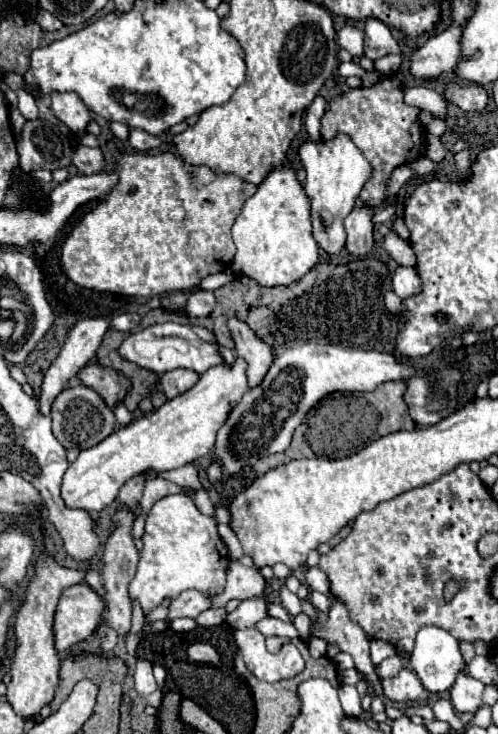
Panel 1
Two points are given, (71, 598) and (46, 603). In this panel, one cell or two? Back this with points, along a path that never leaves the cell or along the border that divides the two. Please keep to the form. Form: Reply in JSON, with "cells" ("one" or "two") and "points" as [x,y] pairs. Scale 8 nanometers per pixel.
{"cells":"two","points":[[62,656],[57,653],[54,644],[53,621],[56,608],[60,596],[66,588],[83,583]]}

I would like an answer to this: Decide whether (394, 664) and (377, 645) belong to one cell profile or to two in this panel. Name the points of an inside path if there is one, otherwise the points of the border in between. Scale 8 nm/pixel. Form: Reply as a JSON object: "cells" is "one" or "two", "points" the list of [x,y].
{"cells":"two","points":[[376,666],[380,664],[382,660],[390,658],[390,656],[396,655]]}

